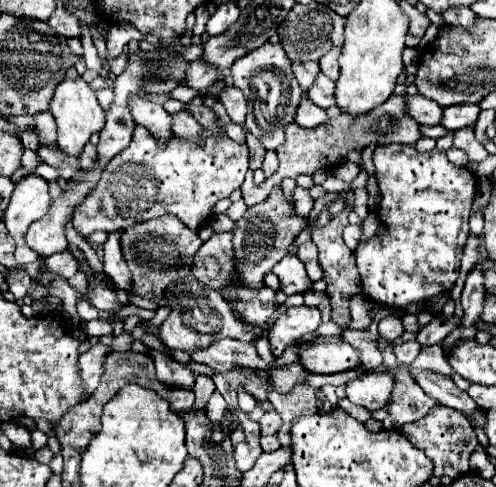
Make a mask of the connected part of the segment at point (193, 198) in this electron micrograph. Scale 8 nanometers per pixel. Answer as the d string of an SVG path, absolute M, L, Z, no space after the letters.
M138 125L132 143L110 159L96 187L74 209L72 225L82 237L88 237L94 231L124 231L152 217L176 215L188 229L198 231L214 217L214 205L244 183L246 171L248 147L228 137L204 131L202 145L174 137L160 149L148 129Z

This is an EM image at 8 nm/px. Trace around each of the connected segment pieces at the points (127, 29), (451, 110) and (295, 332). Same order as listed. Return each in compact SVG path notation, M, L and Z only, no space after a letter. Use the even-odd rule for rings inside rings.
M112 23L110 25L110 31L108 31L108 55L116 57L122 53L122 47L128 43L128 41L142 41L142 33L134 27L134 25L128 25L128 23Z
M450 105L444 109L444 127L456 131L464 127L472 127L480 115L478 105Z
M292 307L282 315L274 327L268 331L272 345L272 355L280 357L286 347L294 345L300 339L308 339L316 333L320 325L320 311L316 307Z

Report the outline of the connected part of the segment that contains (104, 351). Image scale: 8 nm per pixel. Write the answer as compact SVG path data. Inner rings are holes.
M96 343L92 345L86 353L80 355L80 373L84 377L84 383L88 385L88 397L92 395L92 391L96 389L96 385L100 383L102 377L102 367L104 367L104 359L108 357L108 353L112 353L110 345L104 343Z

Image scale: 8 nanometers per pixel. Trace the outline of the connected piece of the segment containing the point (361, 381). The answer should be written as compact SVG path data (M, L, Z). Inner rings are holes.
M382 369L366 371L346 385L346 397L356 405L366 407L368 411L386 407L390 393L392 393L392 373Z

